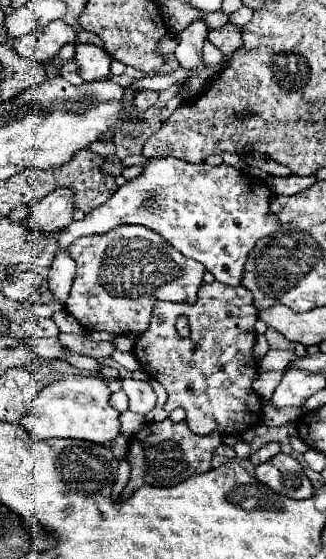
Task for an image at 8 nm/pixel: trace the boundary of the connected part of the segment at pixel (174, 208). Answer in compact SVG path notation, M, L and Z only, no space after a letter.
M170 156L152 158L144 164L142 174L120 186L108 202L92 210L84 220L72 222L58 238L58 244L68 248L82 236L102 234L124 224L140 224L158 232L186 258L204 264L218 282L240 286L242 270L254 244L282 228L278 214L270 210L273 197L272 188L266 182L228 164L210 166L206 162L190 164Z

